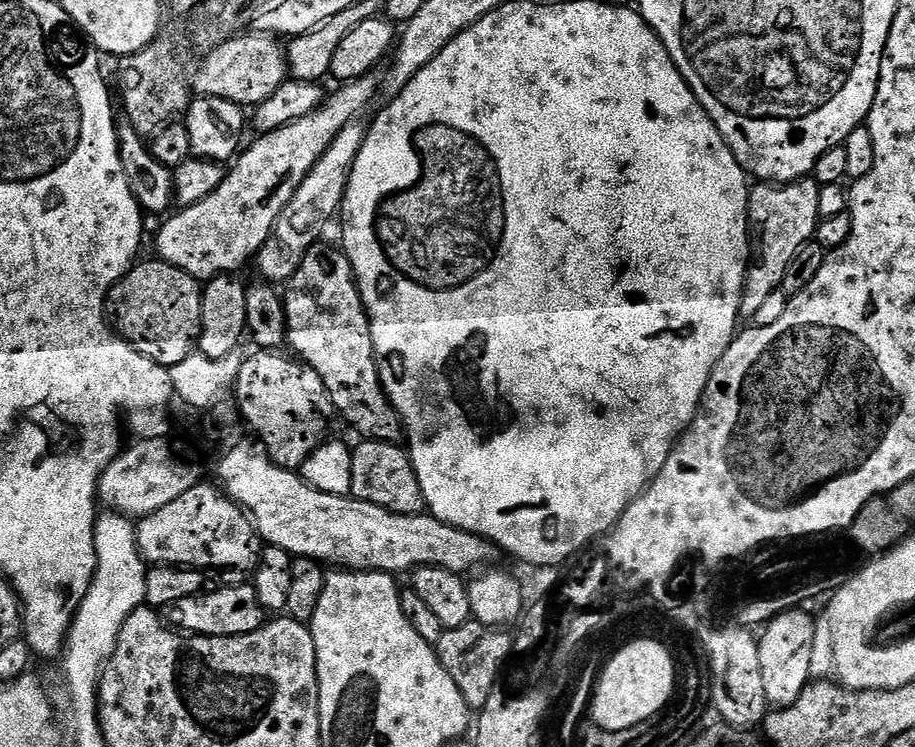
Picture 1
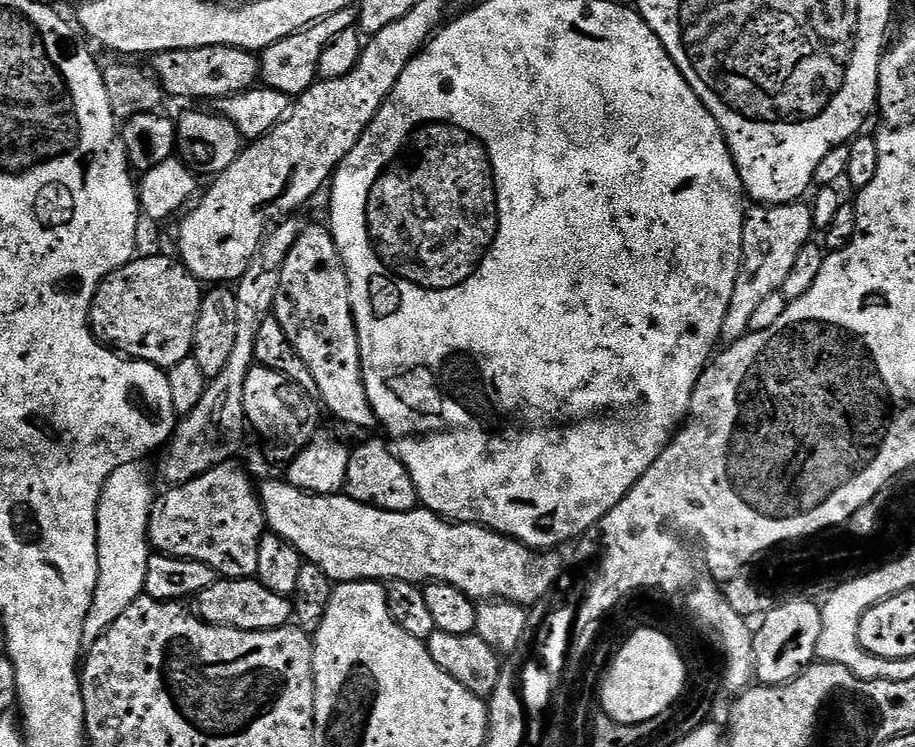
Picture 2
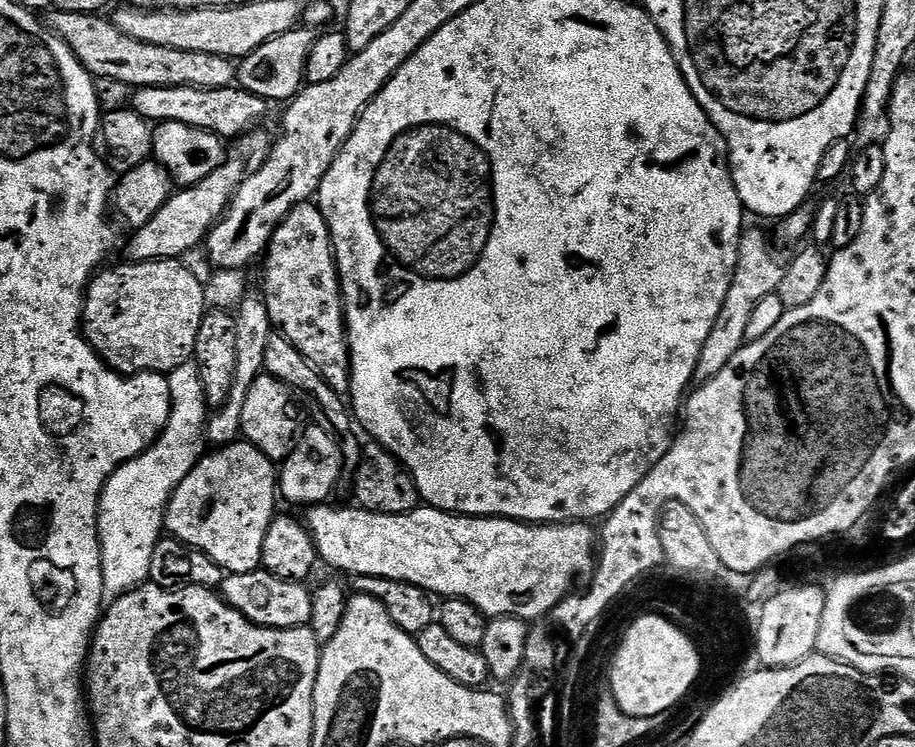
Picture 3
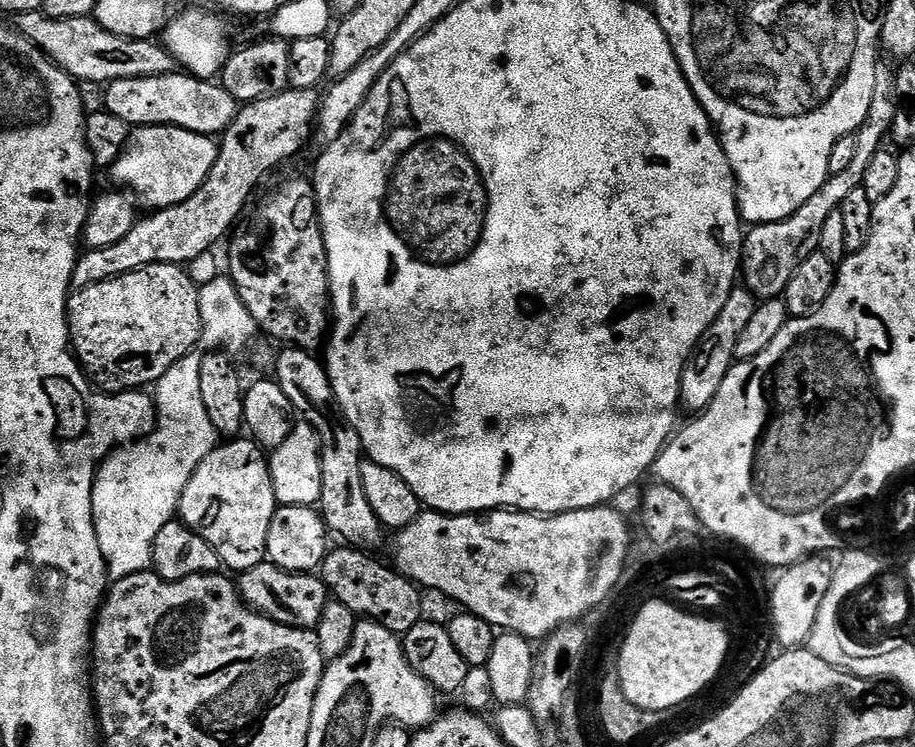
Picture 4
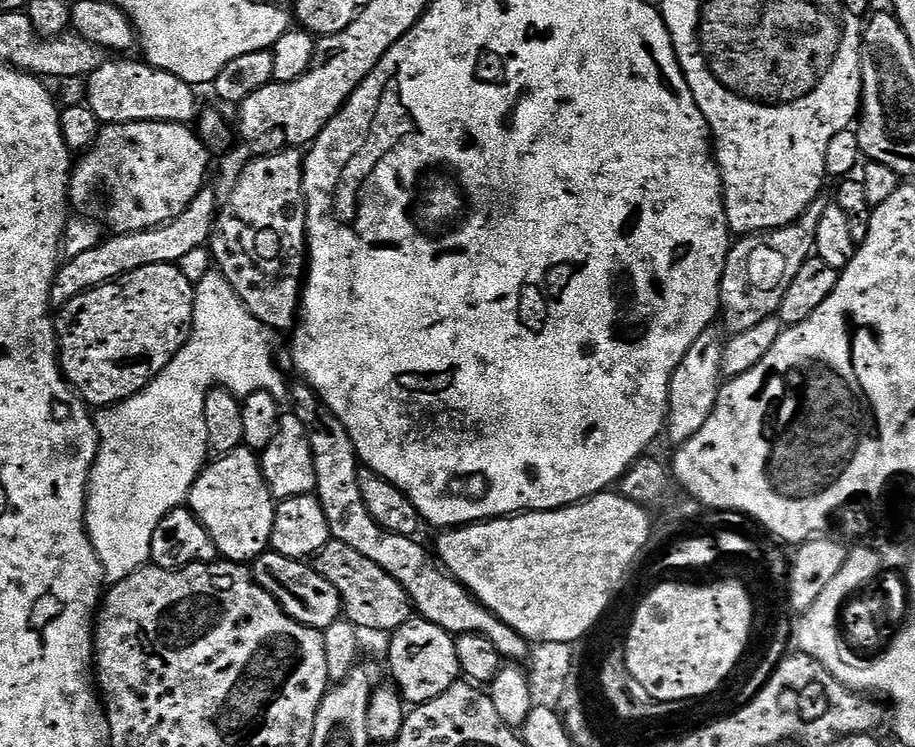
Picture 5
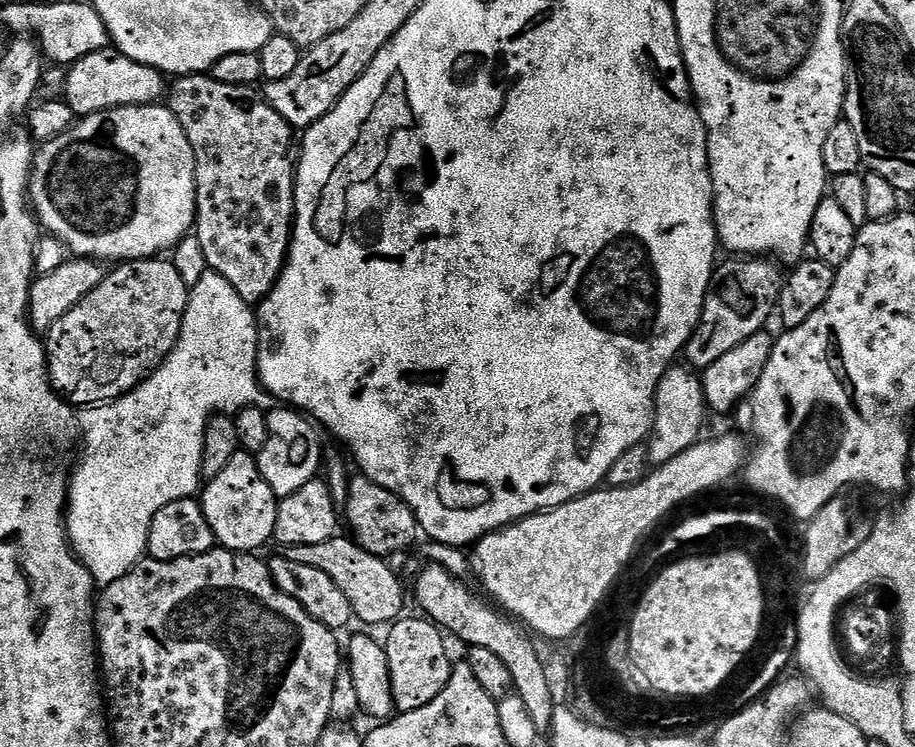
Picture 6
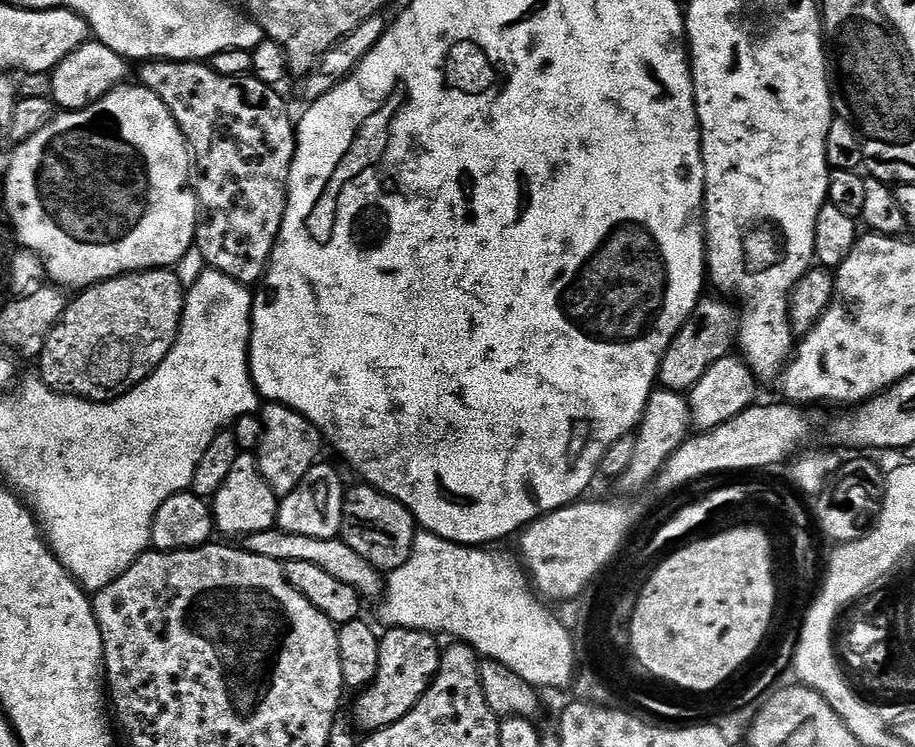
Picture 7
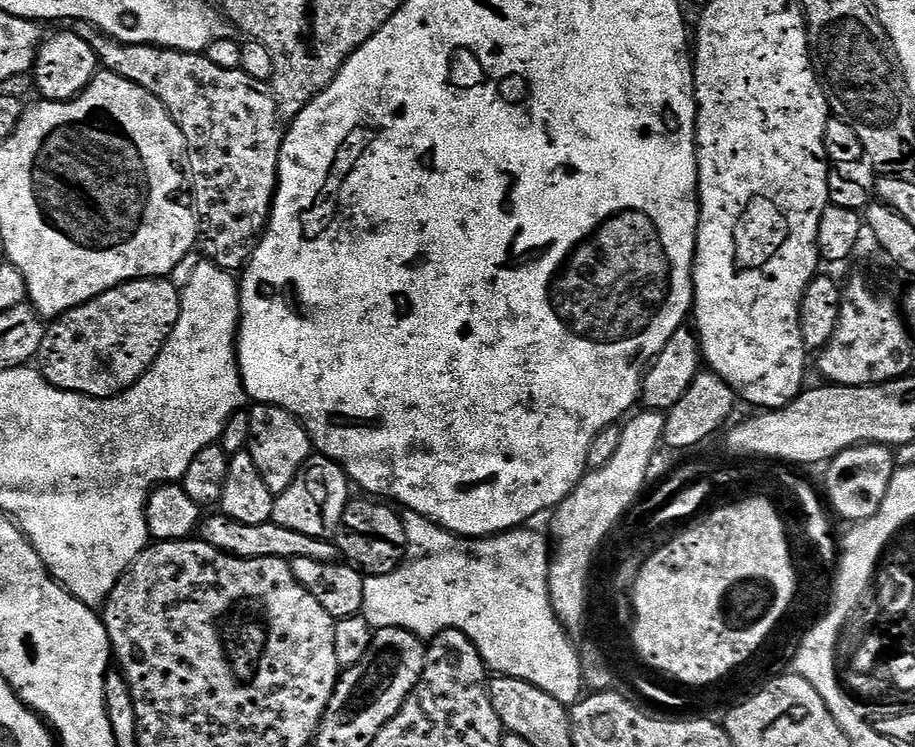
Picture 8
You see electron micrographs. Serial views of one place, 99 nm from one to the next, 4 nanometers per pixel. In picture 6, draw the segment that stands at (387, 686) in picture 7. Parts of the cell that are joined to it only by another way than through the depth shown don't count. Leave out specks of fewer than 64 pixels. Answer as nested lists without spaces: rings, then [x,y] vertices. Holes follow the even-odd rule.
[[[401,618],[387,629],[388,640],[384,649],[390,662],[390,678],[392,693],[396,703],[396,712],[409,712],[426,706],[426,702],[434,702],[438,694],[450,682],[450,674],[454,663],[453,657],[448,657],[448,648],[444,645],[446,636],[431,620],[408,620]]]

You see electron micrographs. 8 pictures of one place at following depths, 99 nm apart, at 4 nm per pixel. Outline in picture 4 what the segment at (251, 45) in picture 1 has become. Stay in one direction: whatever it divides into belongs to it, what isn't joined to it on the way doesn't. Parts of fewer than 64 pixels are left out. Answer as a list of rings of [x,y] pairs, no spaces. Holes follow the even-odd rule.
[[[42,10],[22,14],[15,17],[15,27],[34,46],[38,46],[51,58],[53,64],[79,82],[98,82],[105,86],[122,78],[154,78],[165,76],[167,72],[177,71],[178,65],[168,53],[163,43],[151,40],[135,40],[134,38],[118,38],[118,34],[110,34],[110,30],[102,30],[92,16],[82,18],[62,18],[55,20]]]

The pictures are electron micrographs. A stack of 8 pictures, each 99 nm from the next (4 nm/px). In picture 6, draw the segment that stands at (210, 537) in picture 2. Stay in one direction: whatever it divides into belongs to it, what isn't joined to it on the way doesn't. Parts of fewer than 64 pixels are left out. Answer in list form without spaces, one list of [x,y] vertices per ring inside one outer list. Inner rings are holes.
[[[243,450],[236,452],[226,465],[226,470],[203,485],[202,503],[206,522],[210,522],[217,545],[227,548],[229,552],[255,553],[260,550],[256,548],[262,547],[276,535],[278,498],[274,490],[266,486],[266,478],[262,478],[253,453]]]

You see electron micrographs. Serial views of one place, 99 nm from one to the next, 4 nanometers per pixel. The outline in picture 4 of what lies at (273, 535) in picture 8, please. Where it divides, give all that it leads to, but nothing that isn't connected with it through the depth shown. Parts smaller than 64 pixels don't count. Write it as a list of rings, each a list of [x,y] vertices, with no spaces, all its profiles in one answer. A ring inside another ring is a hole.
[[[355,546],[339,547],[333,547],[329,551],[328,557],[324,559],[323,564],[318,569],[319,575],[328,588],[331,599],[350,606],[350,610],[354,610],[357,618],[378,620],[382,626],[386,626],[386,630],[390,630],[391,632],[403,634],[414,630],[414,626],[418,626],[422,622],[423,616],[420,615],[424,612],[424,600],[420,597],[421,589],[395,567],[389,566],[387,568],[382,561],[375,560],[372,557],[375,555],[369,554],[367,551]]]

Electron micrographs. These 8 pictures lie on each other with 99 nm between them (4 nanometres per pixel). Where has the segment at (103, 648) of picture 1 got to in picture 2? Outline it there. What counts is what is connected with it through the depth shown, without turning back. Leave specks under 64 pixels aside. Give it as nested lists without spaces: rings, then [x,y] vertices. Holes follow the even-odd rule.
[[[137,462],[118,466],[118,470],[110,474],[102,490],[102,498],[98,502],[98,586],[94,590],[90,614],[86,614],[84,623],[84,643],[88,646],[126,611],[126,606],[130,606],[130,602],[144,595],[146,562],[150,555],[148,523],[154,495],[152,496],[152,480],[142,465],[143,463]]]

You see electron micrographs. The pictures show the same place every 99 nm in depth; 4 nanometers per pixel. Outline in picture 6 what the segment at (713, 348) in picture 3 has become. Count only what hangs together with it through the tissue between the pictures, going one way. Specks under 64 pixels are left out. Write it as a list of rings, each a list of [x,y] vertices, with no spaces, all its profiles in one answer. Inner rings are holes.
[[[673,366],[662,374],[656,391],[656,411],[652,418],[652,430],[648,445],[648,459],[659,466],[678,458],[690,446],[701,439],[700,431],[704,428],[704,386],[701,377],[691,367]]]

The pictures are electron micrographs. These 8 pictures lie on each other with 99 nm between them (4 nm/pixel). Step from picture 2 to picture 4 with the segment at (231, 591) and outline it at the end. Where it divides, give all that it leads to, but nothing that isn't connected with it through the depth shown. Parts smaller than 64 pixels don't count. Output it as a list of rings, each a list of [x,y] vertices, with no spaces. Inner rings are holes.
[[[267,562],[239,573],[240,596],[248,607],[263,616],[288,624],[291,628],[315,629],[322,610],[326,610],[330,599],[328,588],[319,575],[311,572],[287,572]]]

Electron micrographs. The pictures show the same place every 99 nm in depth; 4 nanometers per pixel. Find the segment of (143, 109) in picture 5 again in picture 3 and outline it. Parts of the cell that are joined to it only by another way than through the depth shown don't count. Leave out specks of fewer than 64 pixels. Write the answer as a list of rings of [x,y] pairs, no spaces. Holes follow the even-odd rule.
[[[239,86],[231,88],[137,88],[130,100],[139,116],[165,124],[182,122],[221,138],[239,138],[259,129],[270,108],[269,101]]]

